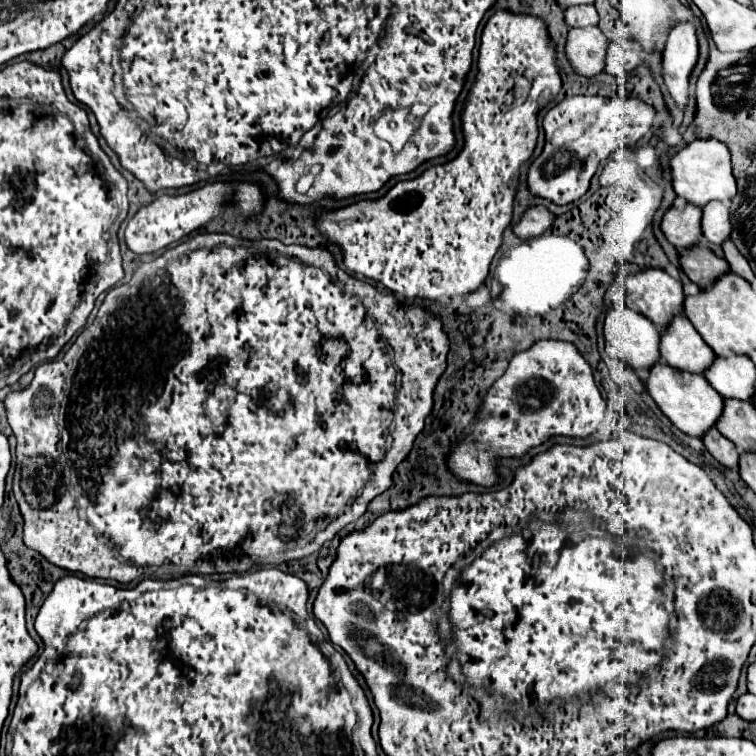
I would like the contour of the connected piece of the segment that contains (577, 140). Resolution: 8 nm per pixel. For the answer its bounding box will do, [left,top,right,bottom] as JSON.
[527,96,655,206]

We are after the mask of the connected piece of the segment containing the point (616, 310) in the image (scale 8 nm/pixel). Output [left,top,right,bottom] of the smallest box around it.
[603,300,659,370]

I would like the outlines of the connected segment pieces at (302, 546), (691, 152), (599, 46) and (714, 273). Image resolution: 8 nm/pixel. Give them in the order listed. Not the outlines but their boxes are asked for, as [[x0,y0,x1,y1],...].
[[3,232,449,582],[669,138,735,206],[565,26,607,78],[679,244,727,288]]

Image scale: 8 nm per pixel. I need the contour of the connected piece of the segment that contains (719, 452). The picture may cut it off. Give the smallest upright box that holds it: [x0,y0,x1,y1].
[703,428,739,470]

